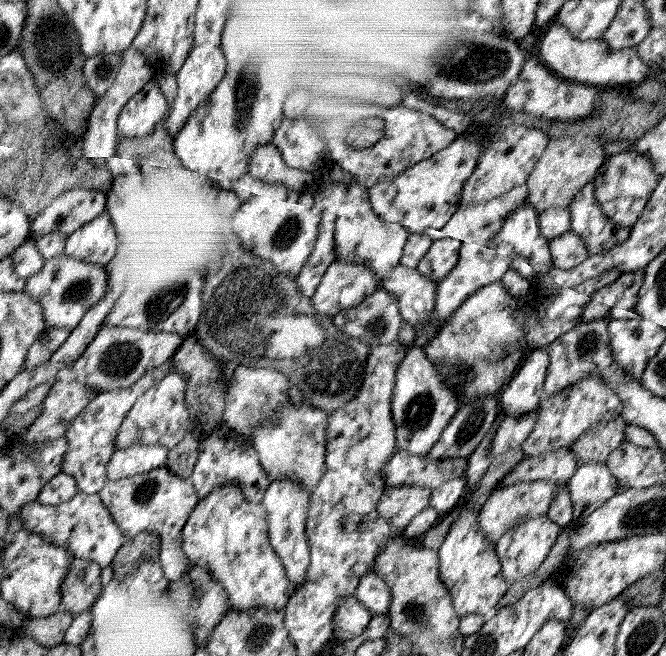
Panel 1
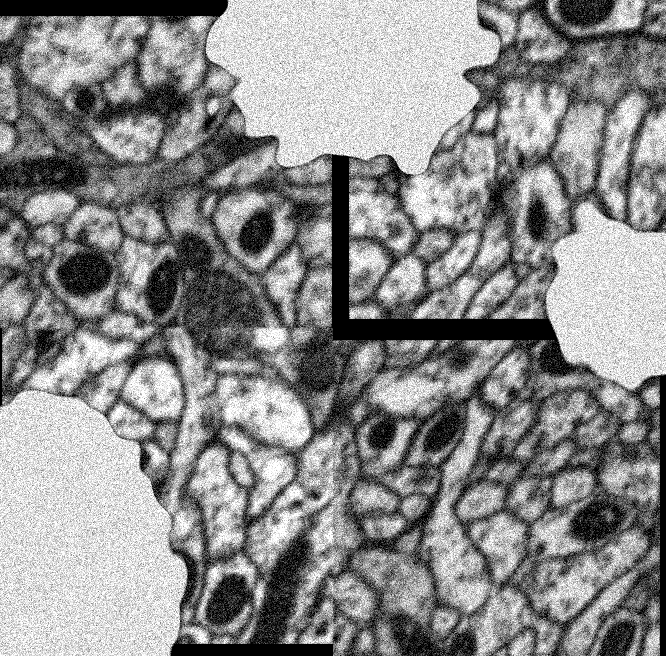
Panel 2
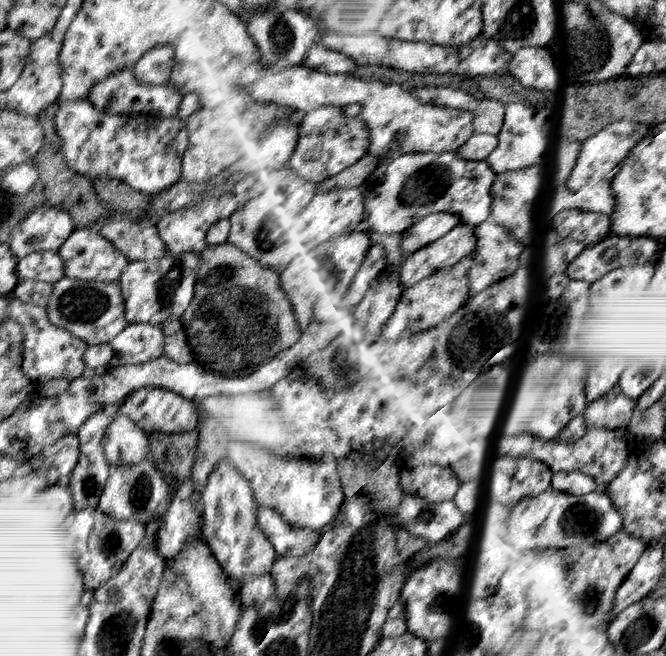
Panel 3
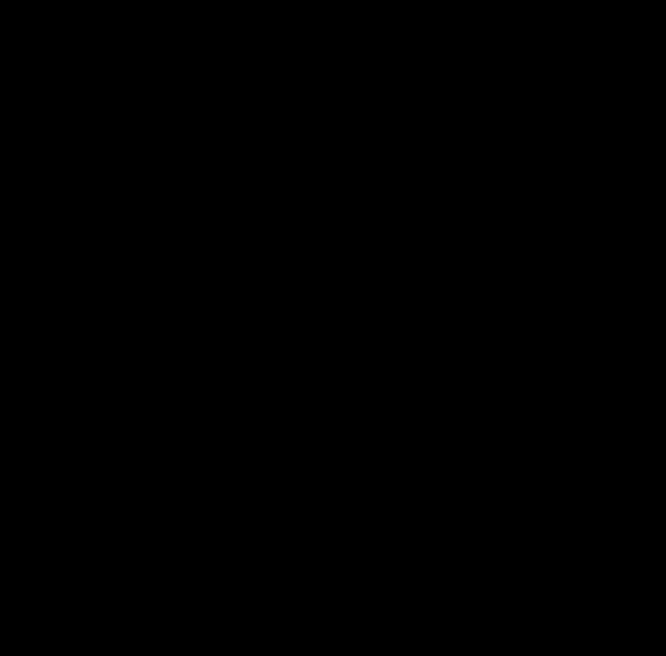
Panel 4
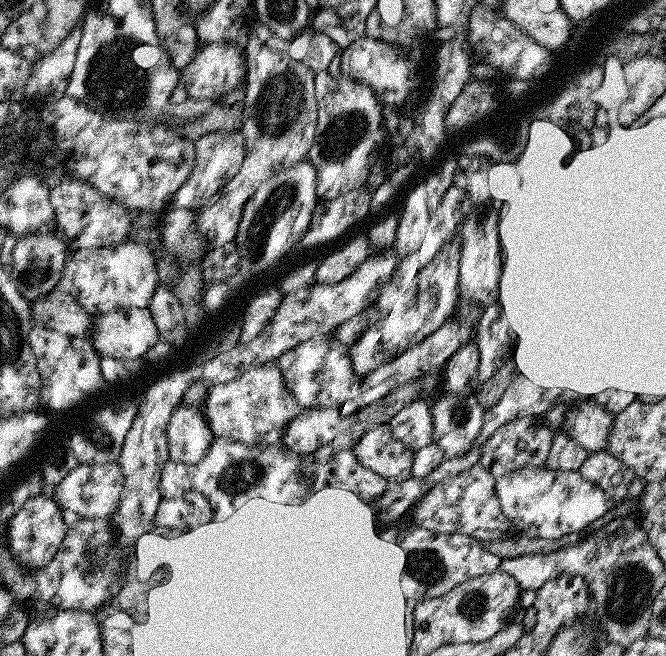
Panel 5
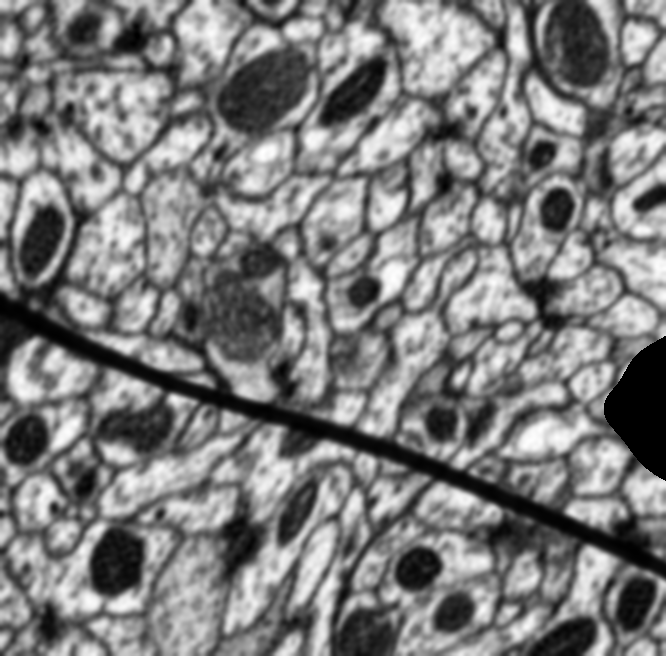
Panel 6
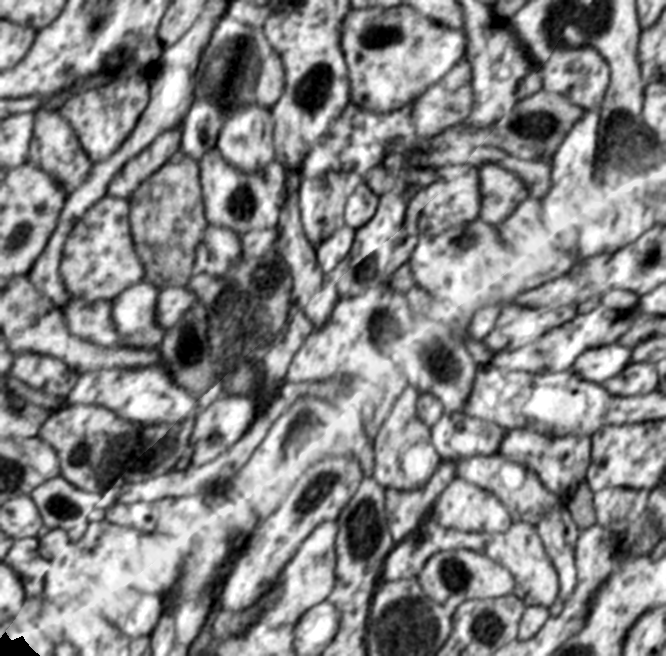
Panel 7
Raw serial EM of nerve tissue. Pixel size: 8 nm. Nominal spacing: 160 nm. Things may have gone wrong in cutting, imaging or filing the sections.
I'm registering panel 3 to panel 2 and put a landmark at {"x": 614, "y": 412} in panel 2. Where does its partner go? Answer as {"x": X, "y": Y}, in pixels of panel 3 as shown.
{"x": 606, "y": 402}

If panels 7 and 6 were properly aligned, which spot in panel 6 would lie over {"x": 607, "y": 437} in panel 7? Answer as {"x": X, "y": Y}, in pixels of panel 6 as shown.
{"x": 589, "y": 454}

